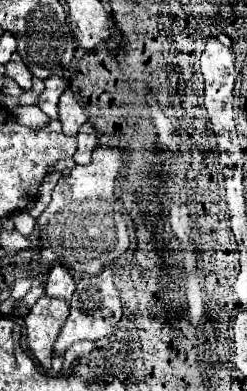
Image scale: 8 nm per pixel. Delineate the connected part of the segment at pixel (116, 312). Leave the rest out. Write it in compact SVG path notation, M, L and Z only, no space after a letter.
M105 267L101 273L97 275L85 275L77 281L77 289L75 295L71 297L71 313L55 341L55 351L57 353L65 353L65 349L69 345L73 345L75 341L97 341L103 337L109 337L115 331L115 325L121 321L123 311L121 311L121 301L119 301L119 291L113 283L113 273L109 267Z

